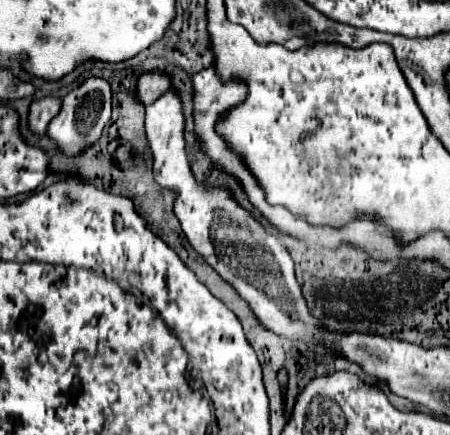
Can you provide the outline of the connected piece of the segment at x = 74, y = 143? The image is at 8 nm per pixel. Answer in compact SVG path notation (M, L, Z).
M94 76L64 96L60 114L48 126L48 138L58 146L58 150L64 156L74 158L80 152L84 152L86 148L90 148L100 138L102 128L110 120L110 98L112 98L110 84L106 80L94 78Z

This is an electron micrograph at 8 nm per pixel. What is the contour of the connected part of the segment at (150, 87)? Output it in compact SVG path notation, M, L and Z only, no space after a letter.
M146 72L136 82L136 100L144 106L156 102L170 88L170 78L160 72Z

